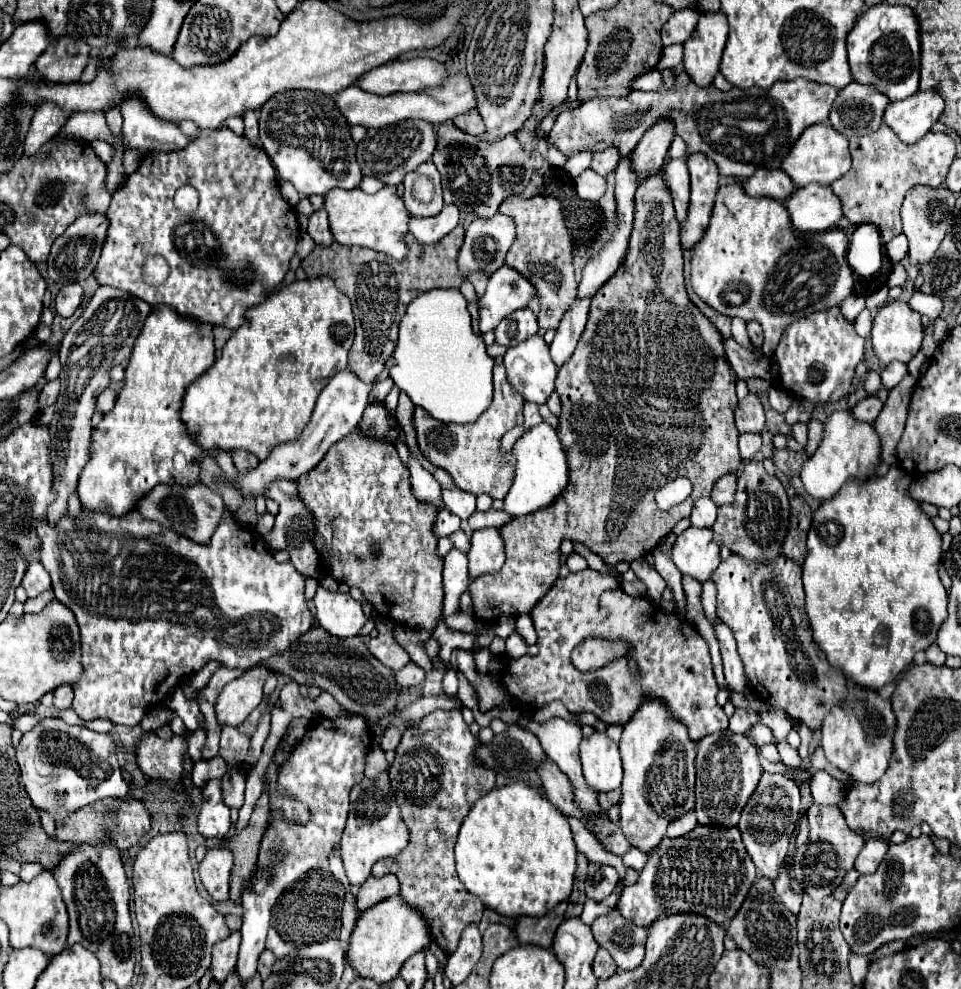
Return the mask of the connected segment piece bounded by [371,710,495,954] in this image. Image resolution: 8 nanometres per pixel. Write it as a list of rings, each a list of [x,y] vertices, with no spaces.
[[[435,710],[433,714],[427,714],[423,722],[417,728],[405,730],[397,750],[395,750],[395,762],[389,766],[391,772],[391,784],[395,784],[395,798],[399,800],[399,808],[403,812],[403,818],[407,820],[407,826],[411,828],[411,844],[399,852],[393,860],[379,860],[373,866],[373,876],[385,876],[395,874],[401,884],[401,896],[403,900],[417,908],[431,926],[433,942],[437,942],[445,952],[453,954],[459,946],[459,936],[469,924],[479,924],[483,916],[483,904],[477,896],[467,892],[467,888],[457,878],[455,870],[455,858],[453,858],[453,846],[461,828],[461,822],[465,820],[469,808],[473,802],[481,796],[485,796],[495,786],[495,772],[489,772],[483,766],[477,766],[473,760],[473,752],[479,746],[479,740],[469,732],[469,726],[465,724],[459,710]]]

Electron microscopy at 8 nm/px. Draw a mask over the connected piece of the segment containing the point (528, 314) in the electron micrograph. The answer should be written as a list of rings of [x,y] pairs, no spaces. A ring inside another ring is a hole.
[[[519,308],[519,310],[511,312],[507,318],[503,318],[493,332],[495,332],[497,344],[511,348],[511,346],[535,336],[537,330],[539,330],[537,316],[529,308]]]

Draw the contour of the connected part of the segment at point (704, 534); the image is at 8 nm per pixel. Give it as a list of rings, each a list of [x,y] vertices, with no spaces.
[[[689,526],[677,536],[671,558],[681,574],[705,582],[721,562],[719,544],[713,540],[713,530]]]

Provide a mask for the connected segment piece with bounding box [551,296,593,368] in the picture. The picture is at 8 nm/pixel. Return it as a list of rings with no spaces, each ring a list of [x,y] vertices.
[[[587,296],[583,300],[575,300],[561,318],[561,324],[555,332],[555,340],[551,344],[551,358],[557,364],[557,368],[563,366],[563,362],[573,354],[573,350],[585,330],[591,298],[593,296]]]

